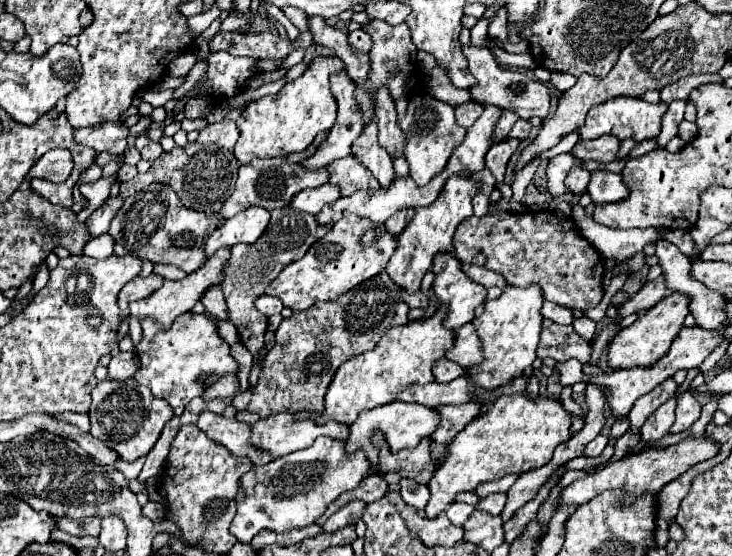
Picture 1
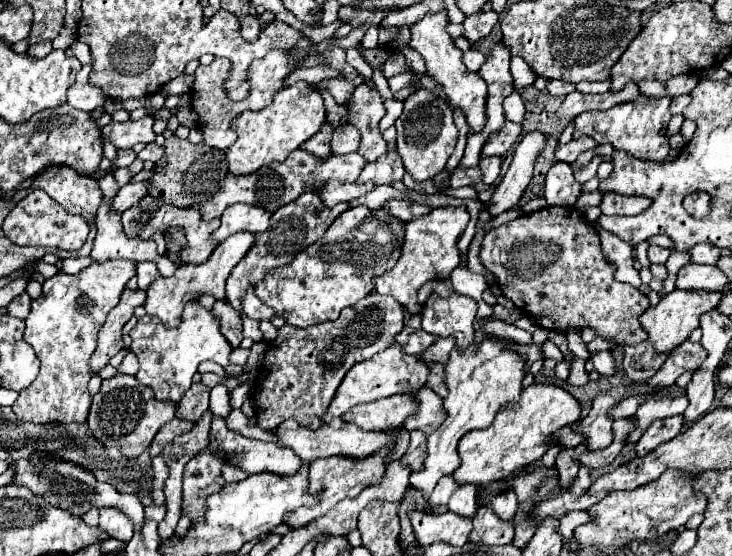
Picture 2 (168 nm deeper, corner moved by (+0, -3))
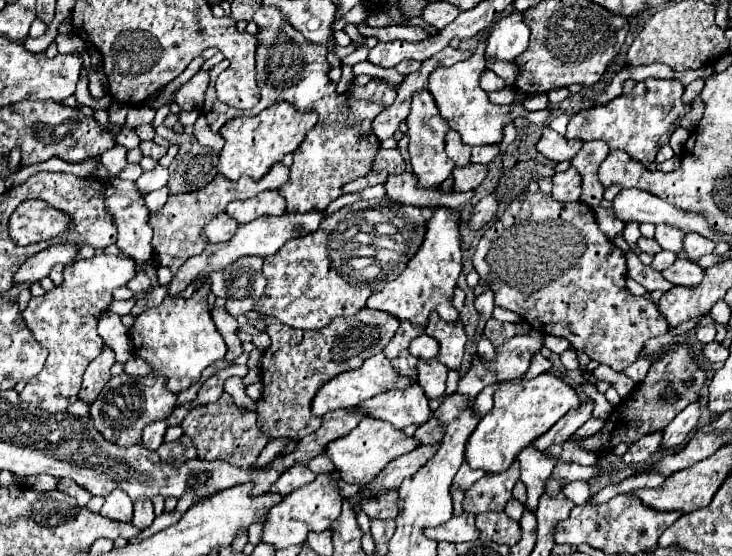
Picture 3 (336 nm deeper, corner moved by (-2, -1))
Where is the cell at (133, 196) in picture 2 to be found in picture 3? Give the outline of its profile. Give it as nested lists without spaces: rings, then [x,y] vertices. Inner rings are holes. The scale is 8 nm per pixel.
[[[158,164],[154,170],[150,170],[150,172],[144,172],[144,174],[140,176],[140,178],[136,180],[136,186],[138,186],[138,190],[140,190],[142,194],[148,194],[148,192],[152,192],[152,190],[158,190],[158,188],[166,186],[168,179],[168,168]]]

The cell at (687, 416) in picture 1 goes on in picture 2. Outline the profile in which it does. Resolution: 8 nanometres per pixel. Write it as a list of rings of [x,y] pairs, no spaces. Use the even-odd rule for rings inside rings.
[[[682,414],[656,420],[656,422],[644,432],[644,436],[638,440],[636,454],[638,454],[638,456],[648,454],[648,452],[654,450],[658,444],[676,438],[682,430],[684,430],[684,416],[682,416]]]

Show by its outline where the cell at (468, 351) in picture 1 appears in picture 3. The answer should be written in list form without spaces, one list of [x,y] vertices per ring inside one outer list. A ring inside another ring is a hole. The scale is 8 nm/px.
[[[422,334],[410,342],[408,352],[416,358],[434,358],[438,352],[438,342],[434,342],[434,338]]]

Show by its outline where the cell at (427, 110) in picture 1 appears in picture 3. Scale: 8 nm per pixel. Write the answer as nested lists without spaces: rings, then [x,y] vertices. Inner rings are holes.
[[[428,90],[412,94],[412,108],[408,116],[408,152],[412,172],[418,176],[418,188],[434,188],[440,186],[446,178],[450,178],[454,166],[452,160],[444,154],[444,134],[448,132],[448,122],[438,114],[436,102]]]

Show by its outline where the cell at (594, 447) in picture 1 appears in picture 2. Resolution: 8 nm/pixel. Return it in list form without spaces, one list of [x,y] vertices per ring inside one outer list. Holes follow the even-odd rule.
[[[578,444],[576,448],[570,448],[570,450],[562,450],[556,458],[556,466],[558,466],[558,472],[560,472],[560,484],[568,484],[568,480],[572,482],[578,474],[578,466],[580,466],[580,456],[582,454],[588,454],[590,450],[584,446],[584,444]]]

